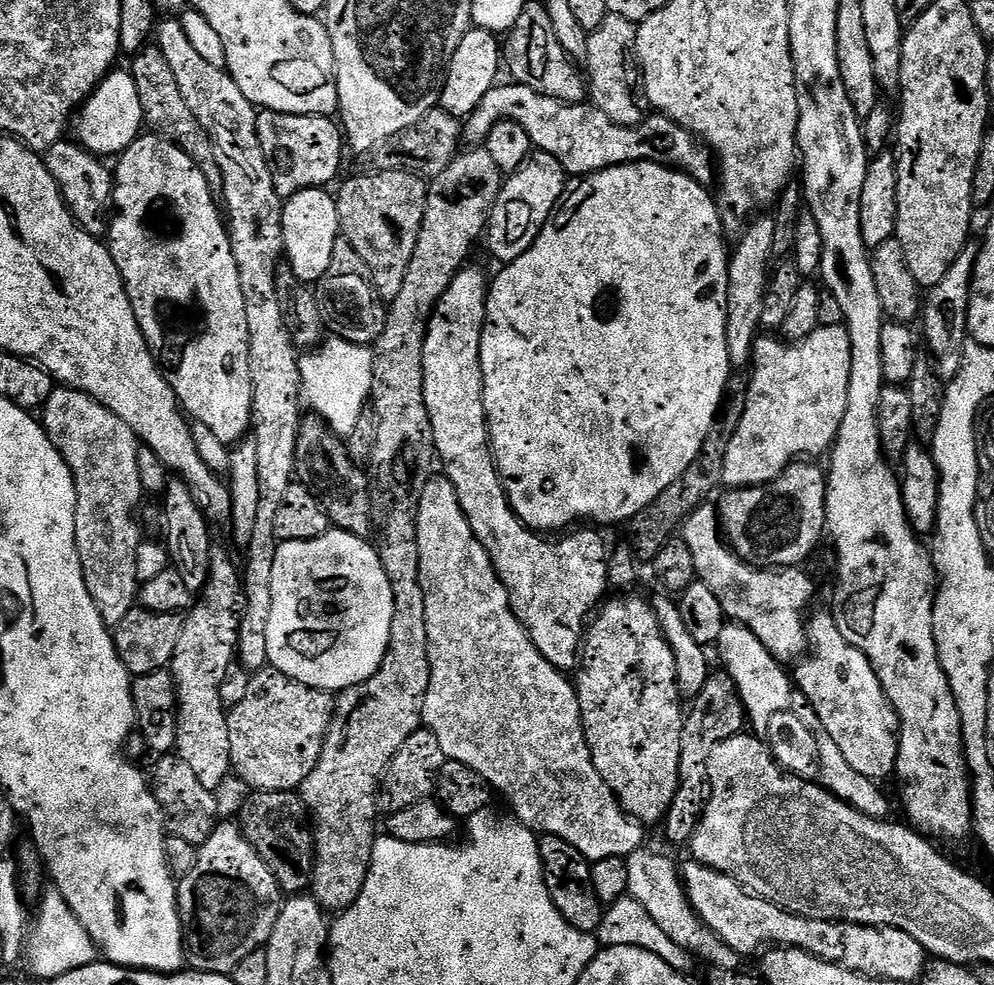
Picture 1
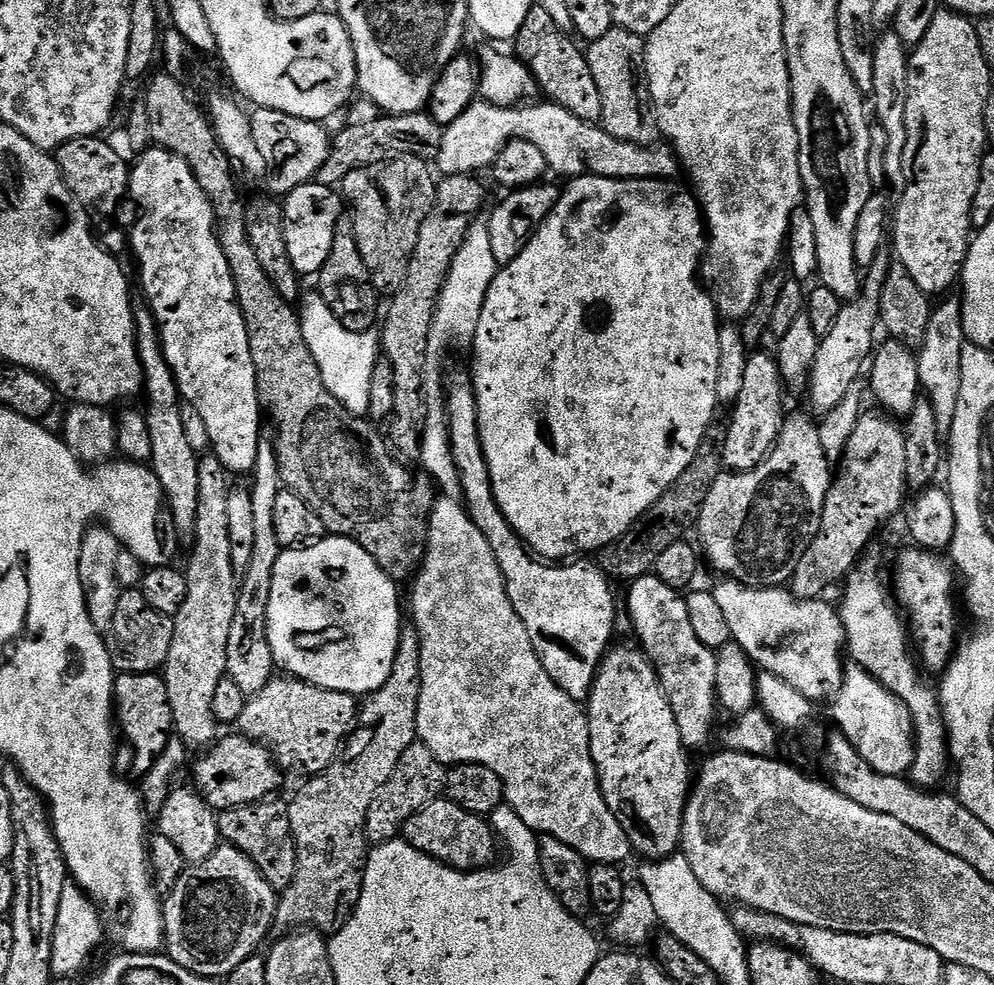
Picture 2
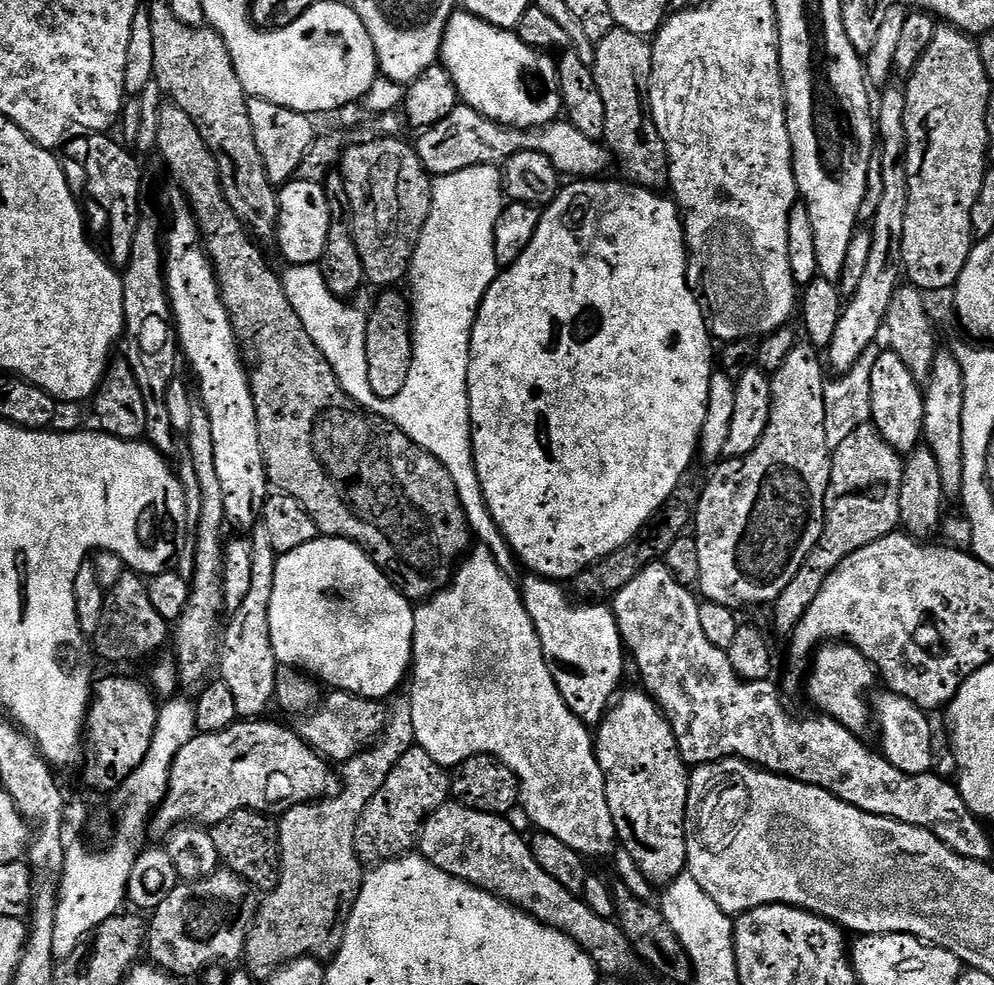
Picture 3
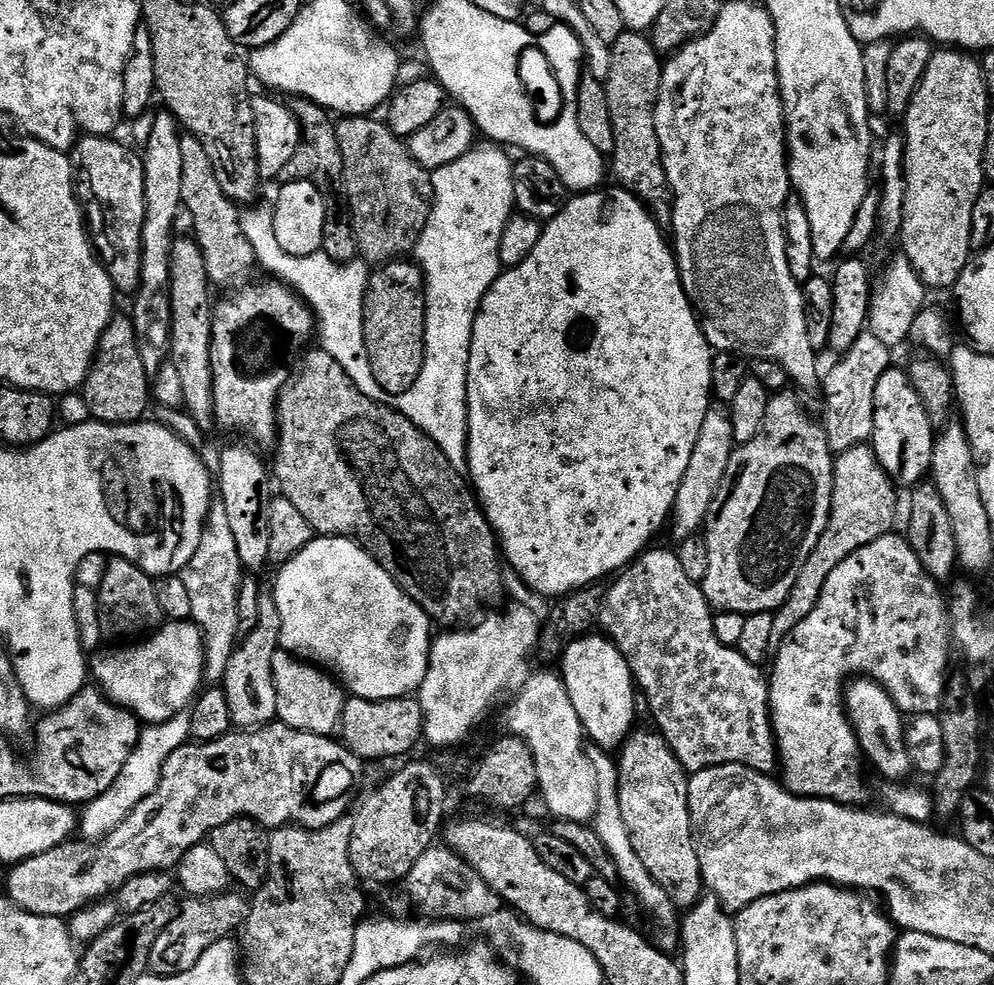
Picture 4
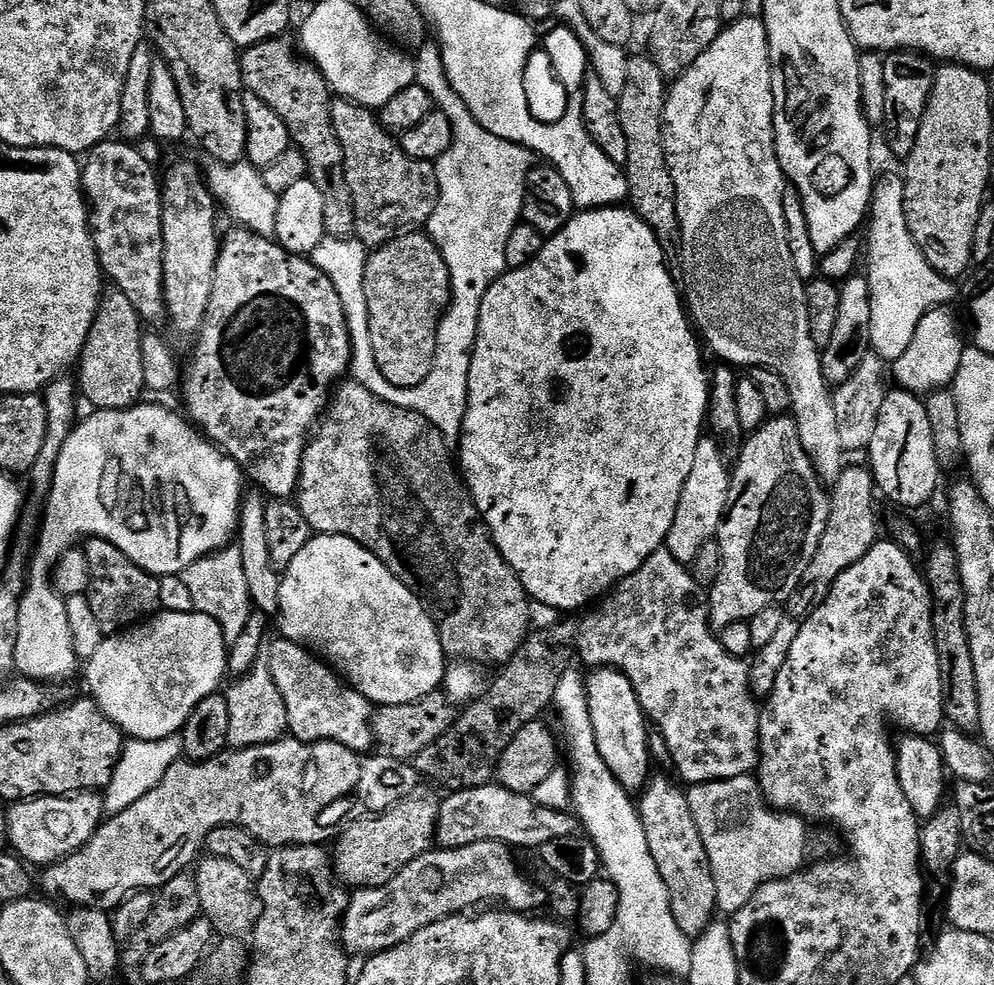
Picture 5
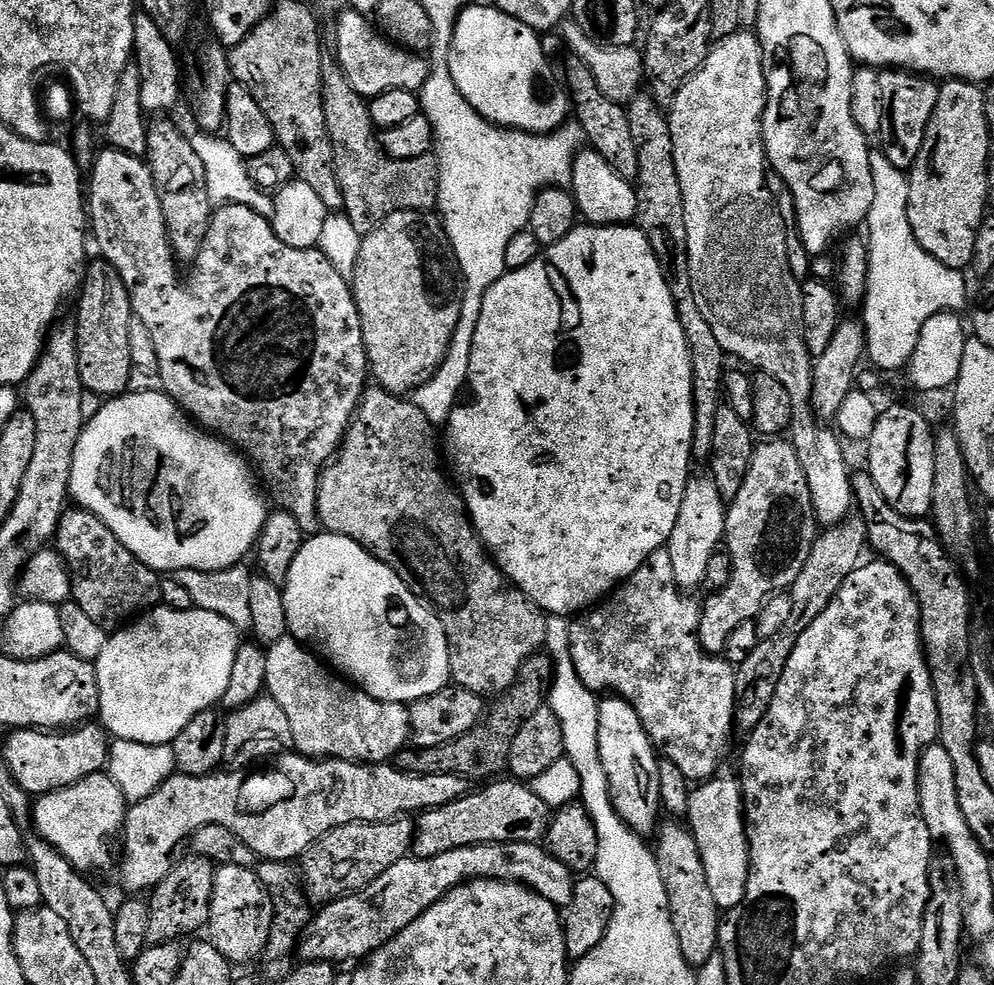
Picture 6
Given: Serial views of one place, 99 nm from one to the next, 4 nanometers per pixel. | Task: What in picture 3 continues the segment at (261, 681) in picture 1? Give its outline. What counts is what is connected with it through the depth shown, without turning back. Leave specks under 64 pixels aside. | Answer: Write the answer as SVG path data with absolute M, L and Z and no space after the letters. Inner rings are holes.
M332 690L327 693L329 696L319 701L318 707L307 713L303 717L304 720L298 725L298 731L305 742L315 750L319 752L325 760L329 762L335 762L337 760L340 766L348 763L350 758L354 758L359 752L364 751L365 748L369 747L383 733L384 726L388 722L390 715L387 707L379 700L368 700L364 696L356 696L353 692L342 692L339 690Z

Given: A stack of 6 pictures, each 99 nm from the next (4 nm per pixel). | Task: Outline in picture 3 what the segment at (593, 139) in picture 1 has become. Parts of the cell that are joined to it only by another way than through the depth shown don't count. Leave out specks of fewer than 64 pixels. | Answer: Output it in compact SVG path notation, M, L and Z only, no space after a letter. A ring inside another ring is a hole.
M463 102L457 103L456 108L454 110L450 110L450 114L446 114L446 118L442 118L442 122L438 122L432 128L423 129L423 131L419 133L419 136L420 141L415 141L414 144L416 153L418 154L418 158L422 162L424 169L426 169L426 171L433 177L445 176L446 174L458 174L458 170L466 170L470 166L482 166L483 164L494 164L500 166L503 165L504 161L519 152L537 152L543 156L548 156L550 158L550 162L556 167L556 171L568 178L596 178L601 174L607 173L604 171L608 168L608 160L610 164L610 153L607 147L605 147L605 145L599 140L586 138L586 136L582 134L582 130L578 130L575 126L573 126L573 124L569 124L567 122L553 122L551 124L545 124L543 128L508 128L504 124L499 124L490 118L486 118L482 114L478 114L478 110L474 110L469 104Z

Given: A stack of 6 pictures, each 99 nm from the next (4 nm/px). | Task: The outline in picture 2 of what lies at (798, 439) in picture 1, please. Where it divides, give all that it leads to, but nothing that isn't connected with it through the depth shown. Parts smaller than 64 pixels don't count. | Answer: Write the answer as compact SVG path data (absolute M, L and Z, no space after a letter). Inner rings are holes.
M887 251L880 252L878 258L874 258L874 262L866 269L866 275L862 280L862 294L851 302L845 303L844 309L837 314L832 329L828 333L826 331L823 333L820 352L816 355L816 365L812 367L810 381L812 400L821 408L821 413L831 412L838 406L838 402L842 402L842 398L846 398L848 392L857 387L856 379L859 378L863 368L865 371L873 355L872 339L876 336L876 328L878 332L882 286L886 282L893 263L893 257ZM763 350L757 353L757 356L756 353L749 355L742 394L738 394L735 405L731 409L732 420L727 421L724 466L725 469L733 472L745 472L757 468L772 451L784 426L786 408L780 405L780 392L782 393L780 368L776 364L775 355Z

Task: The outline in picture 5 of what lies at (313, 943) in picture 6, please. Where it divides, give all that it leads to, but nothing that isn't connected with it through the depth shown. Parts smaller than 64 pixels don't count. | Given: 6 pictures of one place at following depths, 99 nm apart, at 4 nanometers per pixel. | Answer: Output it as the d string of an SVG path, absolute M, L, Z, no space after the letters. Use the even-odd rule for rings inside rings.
M474 842L461 848L437 847L436 852L421 851L386 886L381 888L361 888L351 893L348 909L344 919L340 921L340 943L344 951L353 957L367 958L378 952L388 952L394 946L406 942L418 930L430 926L434 922L442 922L448 916L459 916L471 913L481 906L503 906L510 912L536 914L540 907L547 905L549 893L544 892L520 869L516 861L517 853L502 842Z

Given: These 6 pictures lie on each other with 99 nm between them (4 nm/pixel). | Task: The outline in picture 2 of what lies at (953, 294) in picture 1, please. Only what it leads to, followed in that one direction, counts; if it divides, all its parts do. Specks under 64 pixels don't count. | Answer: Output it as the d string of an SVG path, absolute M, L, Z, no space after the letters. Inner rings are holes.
M954 298L937 303L932 309L930 326L926 326L916 361L920 387L934 406L941 434L946 434L954 426L954 410L958 410L958 394L962 390L962 350L965 343L960 300Z

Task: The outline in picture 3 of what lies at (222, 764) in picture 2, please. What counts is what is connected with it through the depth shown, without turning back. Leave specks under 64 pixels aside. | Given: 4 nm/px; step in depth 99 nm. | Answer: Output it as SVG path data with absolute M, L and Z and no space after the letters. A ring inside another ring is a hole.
M248 718L221 732L199 733L174 758L168 793L152 818L151 835L164 838L177 826L193 822L211 826L230 818L239 808L276 814L319 800L329 791L332 772L328 768L329 761L315 752L299 731L271 724L268 718Z

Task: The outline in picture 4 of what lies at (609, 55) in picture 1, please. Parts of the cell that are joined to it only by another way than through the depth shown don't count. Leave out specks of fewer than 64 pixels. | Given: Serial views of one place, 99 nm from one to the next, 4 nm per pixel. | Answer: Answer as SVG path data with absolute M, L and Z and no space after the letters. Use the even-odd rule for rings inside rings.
M626 30L613 44L610 70L607 80L603 81L606 98L610 106L610 118L614 126L614 150L610 157L611 175L616 175L615 183L644 202L656 223L661 226L672 222L672 188L668 185L668 175L664 169L664 155L658 142L658 130L654 126L656 99L660 93L660 73L662 56L653 46L651 39L643 32Z

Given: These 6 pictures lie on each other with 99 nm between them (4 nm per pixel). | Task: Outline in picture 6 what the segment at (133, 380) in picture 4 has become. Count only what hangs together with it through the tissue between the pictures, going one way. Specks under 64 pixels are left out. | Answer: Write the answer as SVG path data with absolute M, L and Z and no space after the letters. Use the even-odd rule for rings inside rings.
M103 258L89 263L78 293L80 305L76 308L76 345L78 346L78 372L85 393L99 398L123 396L129 391L134 365L131 358L131 332L134 313L130 294L122 282L122 274Z

